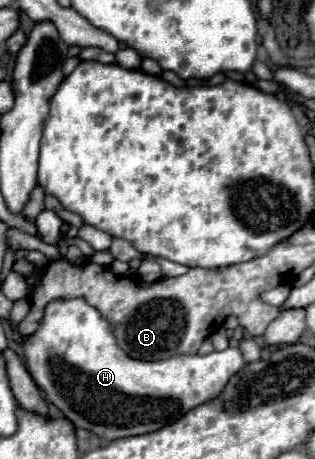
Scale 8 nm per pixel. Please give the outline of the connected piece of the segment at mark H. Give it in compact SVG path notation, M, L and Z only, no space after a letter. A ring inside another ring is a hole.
M82 298L50 302L38 332L32 334L30 342L22 342L22 346L26 352L28 372L46 392L48 400L58 406L58 410L68 420L72 420L76 428L84 428L104 442L156 432L158 428L180 420L190 408L206 404L206 400L214 400L214 396L218 396L218 392L222 392L222 388L228 384L230 376L238 374L246 366L240 348L226 348L206 356L172 356L168 360L156 362L134 360L116 344L110 326L100 316L100 312L88 306Z

